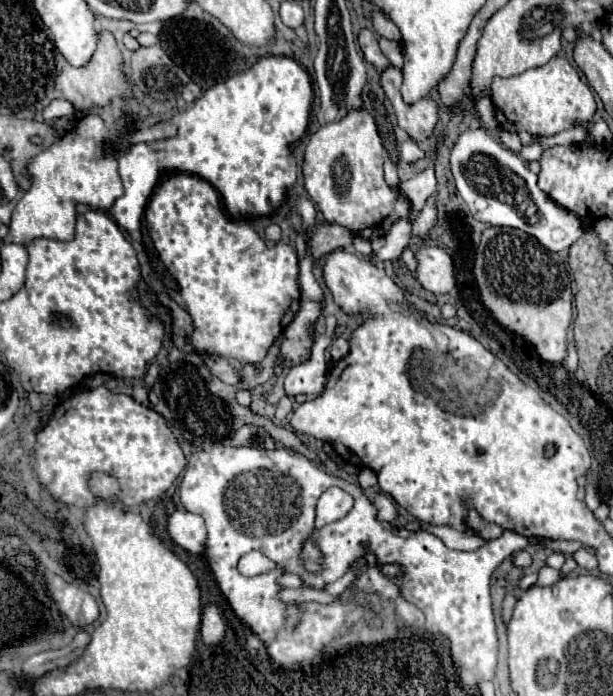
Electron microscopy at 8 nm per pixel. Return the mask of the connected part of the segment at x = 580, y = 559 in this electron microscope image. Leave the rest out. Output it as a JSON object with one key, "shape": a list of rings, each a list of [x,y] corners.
{"shape":[[[579,550],[573,554],[573,558],[577,558],[577,564],[581,568],[587,568],[587,570],[595,570],[597,568],[597,558],[593,554],[587,554],[585,550]]]}

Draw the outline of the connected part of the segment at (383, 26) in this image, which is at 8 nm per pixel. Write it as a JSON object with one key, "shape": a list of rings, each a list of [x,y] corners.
{"shape":[[[375,12],[375,14],[373,14],[373,24],[375,24],[375,28],[377,28],[377,32],[379,32],[381,36],[385,36],[385,38],[389,38],[389,40],[401,42],[401,32],[399,32],[399,28],[397,28],[383,12]]]}

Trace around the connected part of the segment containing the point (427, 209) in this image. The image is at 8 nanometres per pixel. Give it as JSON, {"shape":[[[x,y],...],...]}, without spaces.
{"shape":[[[431,196],[427,200],[427,204],[423,206],[419,218],[413,224],[413,236],[427,236],[429,230],[431,230],[431,226],[435,226],[435,218],[437,218],[437,212],[435,212],[435,196]]]}

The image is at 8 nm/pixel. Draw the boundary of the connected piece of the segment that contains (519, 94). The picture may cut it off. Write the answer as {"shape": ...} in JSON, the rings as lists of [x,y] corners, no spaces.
{"shape":[[[559,56],[551,58],[545,66],[527,70],[519,76],[505,78],[505,80],[495,78],[493,80],[493,106],[495,106],[495,116],[497,116],[499,126],[503,126],[505,130],[513,130],[513,132],[525,130],[529,134],[557,134],[561,130],[569,130],[579,120],[591,120],[597,108],[591,88],[583,84],[577,70],[565,58],[559,58]]]}

